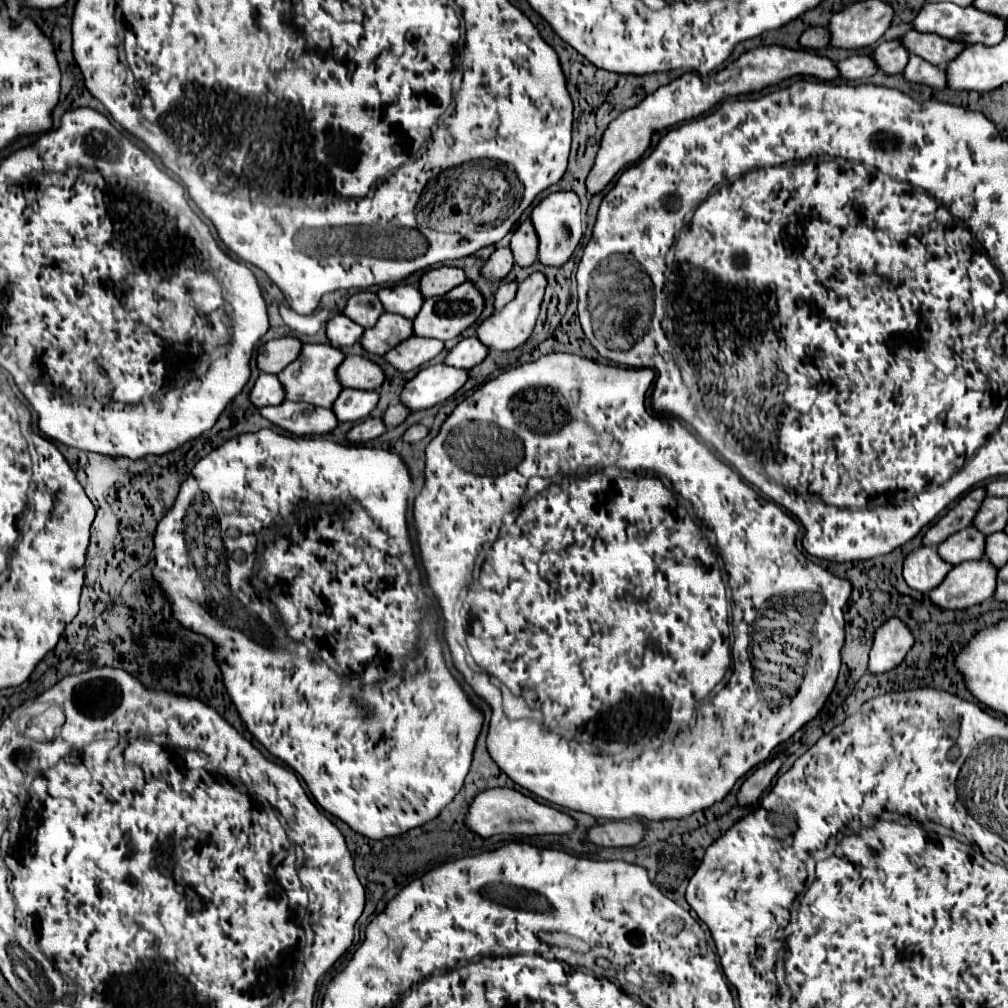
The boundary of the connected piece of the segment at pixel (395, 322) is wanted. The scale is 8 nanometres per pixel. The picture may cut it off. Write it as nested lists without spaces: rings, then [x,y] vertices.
[[[383,313],[377,325],[363,333],[361,343],[367,351],[385,355],[389,349],[393,349],[395,345],[399,345],[401,341],[413,335],[411,325],[413,325],[413,319],[399,317],[393,313]]]

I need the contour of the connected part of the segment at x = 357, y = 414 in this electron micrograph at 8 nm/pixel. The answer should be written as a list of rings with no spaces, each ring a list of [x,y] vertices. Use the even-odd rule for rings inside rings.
[[[343,389],[333,409],[341,423],[345,421],[361,421],[369,417],[369,413],[377,407],[379,393],[377,391],[359,391],[359,389]]]

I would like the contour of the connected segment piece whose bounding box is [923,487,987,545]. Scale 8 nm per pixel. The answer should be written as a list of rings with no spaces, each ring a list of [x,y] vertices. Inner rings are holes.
[[[977,487],[969,491],[953,509],[949,509],[923,537],[925,545],[941,545],[947,537],[953,533],[965,529],[975,519],[975,513],[979,511],[979,505],[983,505],[983,499],[987,497],[985,487]]]

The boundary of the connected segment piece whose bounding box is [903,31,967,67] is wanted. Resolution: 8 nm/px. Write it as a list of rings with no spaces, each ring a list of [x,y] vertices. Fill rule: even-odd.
[[[919,31],[905,33],[903,45],[909,49],[909,53],[915,53],[939,67],[947,67],[947,61],[955,59],[967,47],[959,45],[959,41],[947,41],[937,33],[919,33]]]

